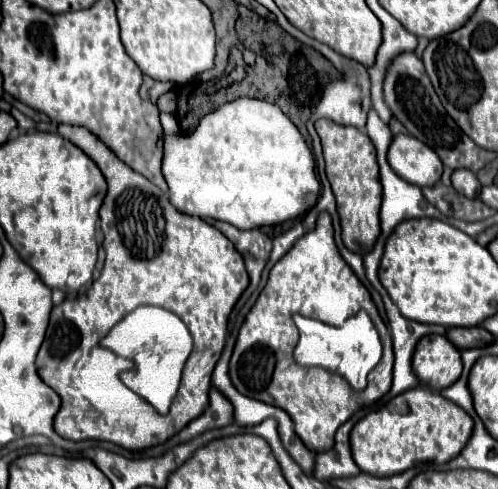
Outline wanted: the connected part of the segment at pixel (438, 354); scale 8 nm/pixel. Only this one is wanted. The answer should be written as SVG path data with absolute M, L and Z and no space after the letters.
M425 336L413 354L413 370L423 384L435 390L443 390L461 376L461 350L445 336Z

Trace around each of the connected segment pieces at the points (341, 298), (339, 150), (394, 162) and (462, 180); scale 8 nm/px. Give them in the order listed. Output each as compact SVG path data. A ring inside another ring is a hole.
M321 212L317 228L299 238L293 248L273 266L267 286L247 314L231 356L231 380L241 394L267 404L275 404L289 412L295 422L295 432L305 442L305 446L309 446L309 450L321 452L333 448L337 428L345 424L361 404L371 404L389 392L393 382L391 372L393 348L389 330L381 320L371 294L355 276L351 266L341 258L333 238L331 214ZM359 310L367 310L367 314L375 320L383 342L381 362L369 372L368 384L361 394L353 390L345 378L325 374L317 368L305 368L293 358L293 348L299 340L299 330L295 330L293 322L295 312L319 318L325 324L339 326ZM359 396L363 396L361 404Z
M317 120L315 128L323 144L327 178L337 198L343 244L355 254L357 252L369 254L375 246L377 236L381 234L381 226L379 226L381 184L379 184L379 166L377 166L375 146L367 134L351 126L341 126L331 120Z
M399 134L393 138L389 148L389 164L403 180L419 188L435 186L443 174L441 158L409 134Z
M455 170L451 176L451 182L453 182L453 188L467 198L477 198L481 188L477 176L471 170Z

